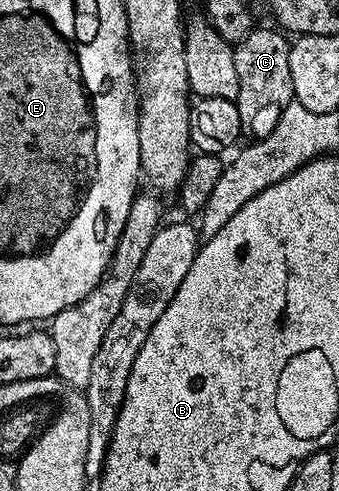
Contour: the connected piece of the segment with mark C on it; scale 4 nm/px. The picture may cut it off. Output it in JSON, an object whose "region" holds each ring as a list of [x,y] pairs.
{"region":[[[252,28],[235,46],[237,64],[237,112],[241,112],[241,124],[252,139],[264,138],[277,128],[281,112],[293,101],[293,76],[289,72],[291,42],[286,33]]]}

